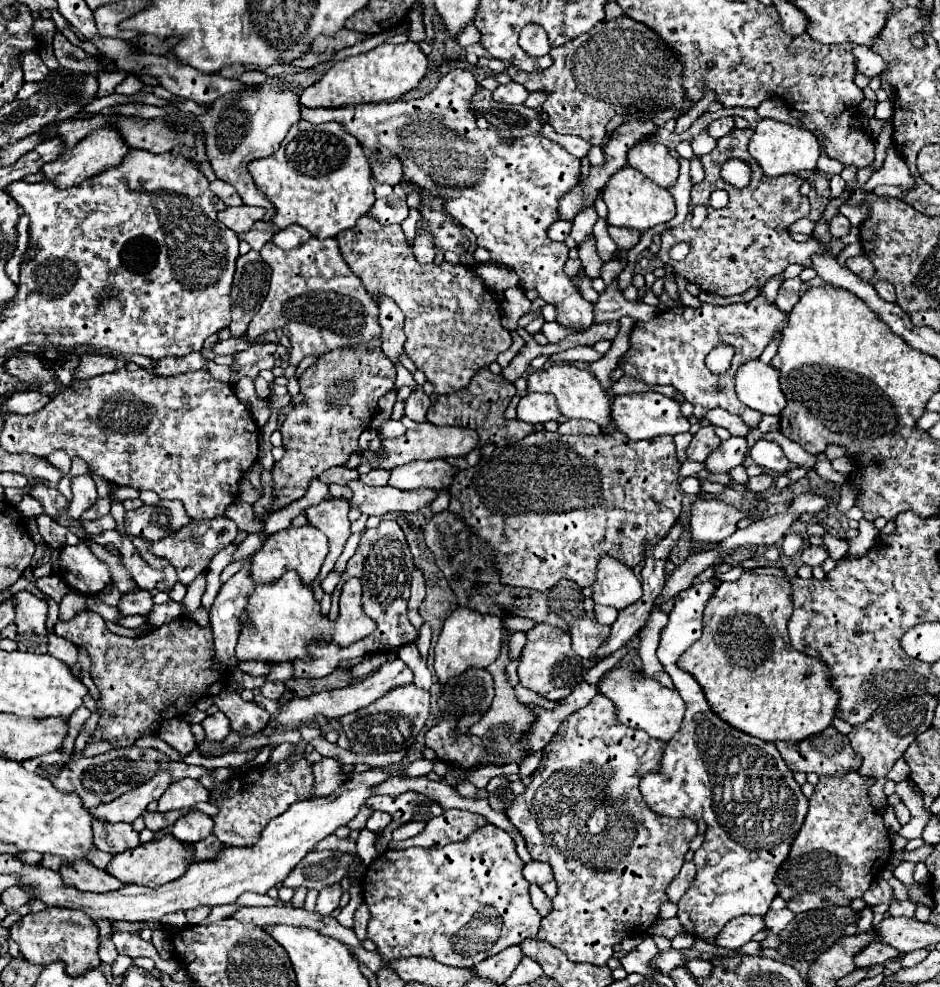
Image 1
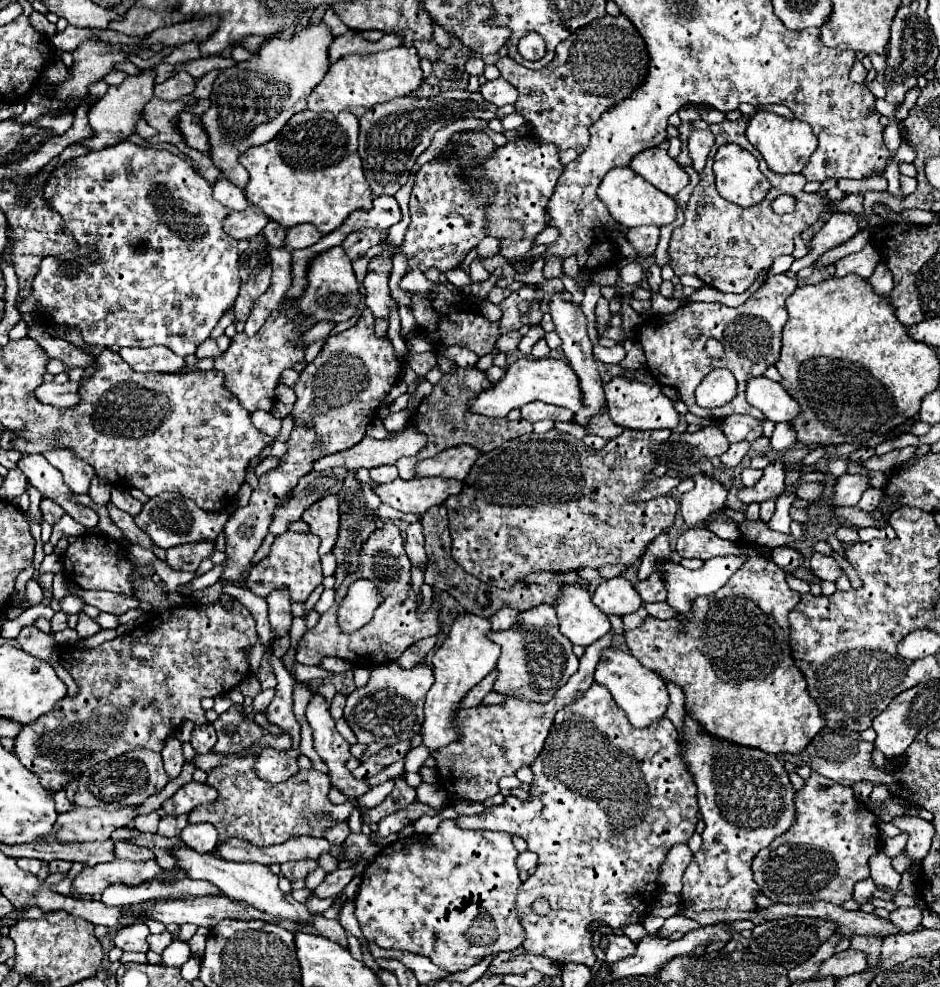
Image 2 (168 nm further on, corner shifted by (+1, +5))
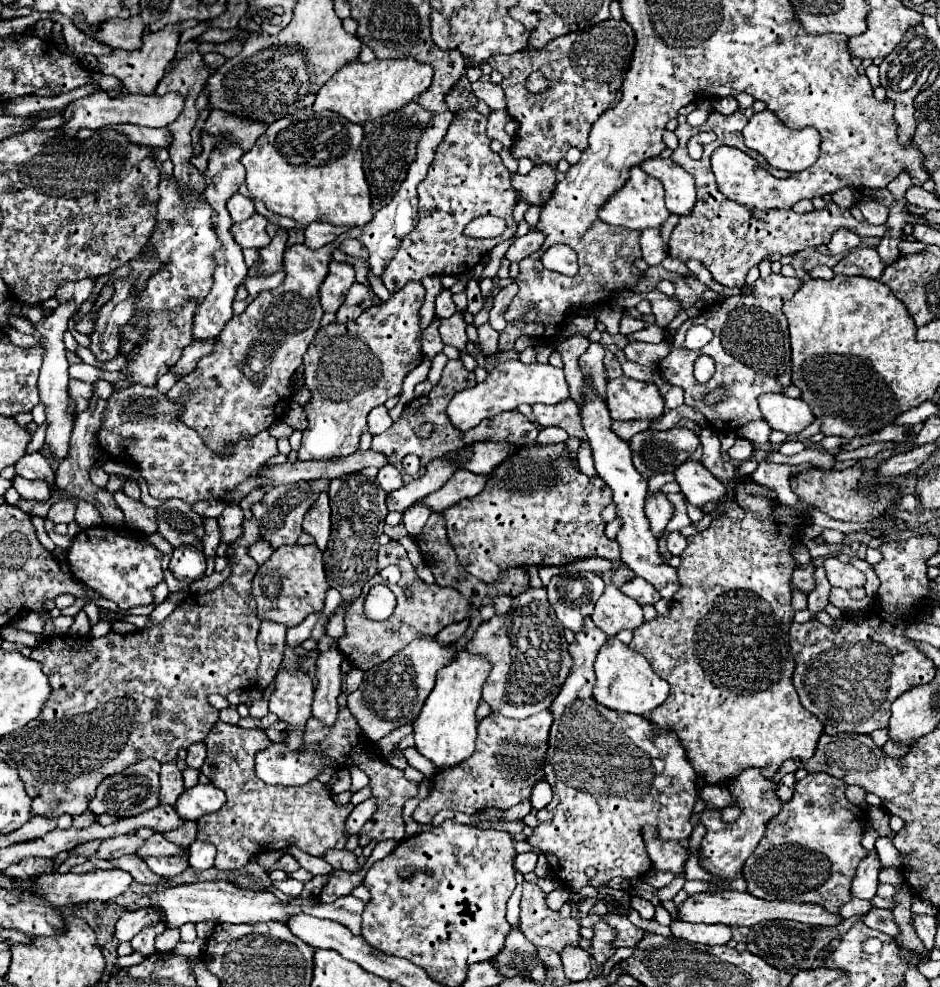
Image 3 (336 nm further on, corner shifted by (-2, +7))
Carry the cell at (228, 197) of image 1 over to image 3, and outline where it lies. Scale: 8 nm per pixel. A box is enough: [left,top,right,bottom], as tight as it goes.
[228,192,254,222]

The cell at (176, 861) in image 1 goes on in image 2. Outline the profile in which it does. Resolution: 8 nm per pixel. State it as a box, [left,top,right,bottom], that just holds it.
[73,860,161,896]

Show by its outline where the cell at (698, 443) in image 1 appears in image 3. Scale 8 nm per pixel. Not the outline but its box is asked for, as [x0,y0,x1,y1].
[630,428,700,476]

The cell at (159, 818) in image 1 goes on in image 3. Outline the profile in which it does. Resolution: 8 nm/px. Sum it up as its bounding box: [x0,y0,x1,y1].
[164,820,196,846]

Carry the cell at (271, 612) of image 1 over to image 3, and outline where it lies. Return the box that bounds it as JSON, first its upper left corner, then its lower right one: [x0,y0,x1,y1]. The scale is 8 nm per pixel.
[364,584,396,620]

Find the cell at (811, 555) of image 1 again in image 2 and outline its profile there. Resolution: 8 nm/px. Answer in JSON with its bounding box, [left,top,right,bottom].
[811,552,841,584]

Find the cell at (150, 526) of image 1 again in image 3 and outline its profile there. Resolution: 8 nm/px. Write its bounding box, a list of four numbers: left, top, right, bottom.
[156,498,204,550]

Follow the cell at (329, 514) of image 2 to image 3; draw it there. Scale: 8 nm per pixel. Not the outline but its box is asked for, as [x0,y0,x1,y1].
[302,492,332,550]

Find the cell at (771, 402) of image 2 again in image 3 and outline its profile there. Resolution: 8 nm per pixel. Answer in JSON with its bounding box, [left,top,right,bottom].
[758,394,814,434]

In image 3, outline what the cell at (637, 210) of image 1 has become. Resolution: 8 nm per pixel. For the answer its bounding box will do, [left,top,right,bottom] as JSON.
[598,166,670,230]

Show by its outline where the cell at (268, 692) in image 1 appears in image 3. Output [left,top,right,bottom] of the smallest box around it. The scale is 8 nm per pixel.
[258,620,286,690]

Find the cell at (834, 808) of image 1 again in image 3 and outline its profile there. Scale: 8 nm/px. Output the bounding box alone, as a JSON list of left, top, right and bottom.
[744,772,868,912]

